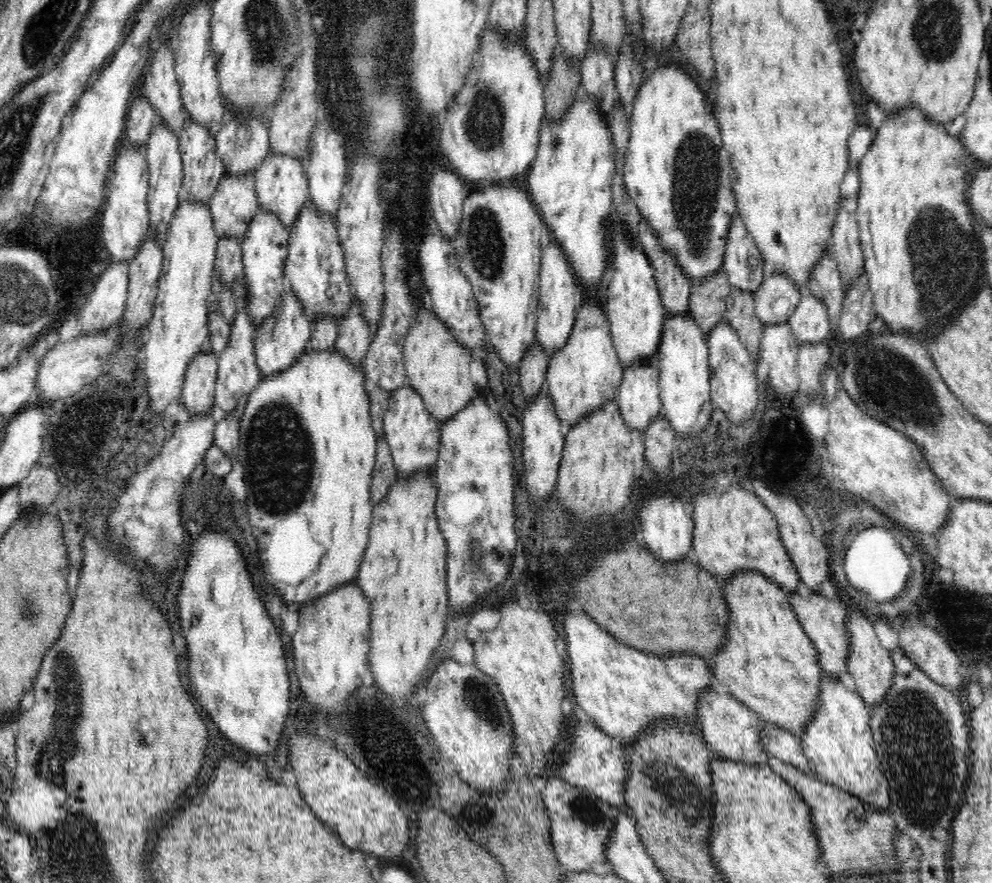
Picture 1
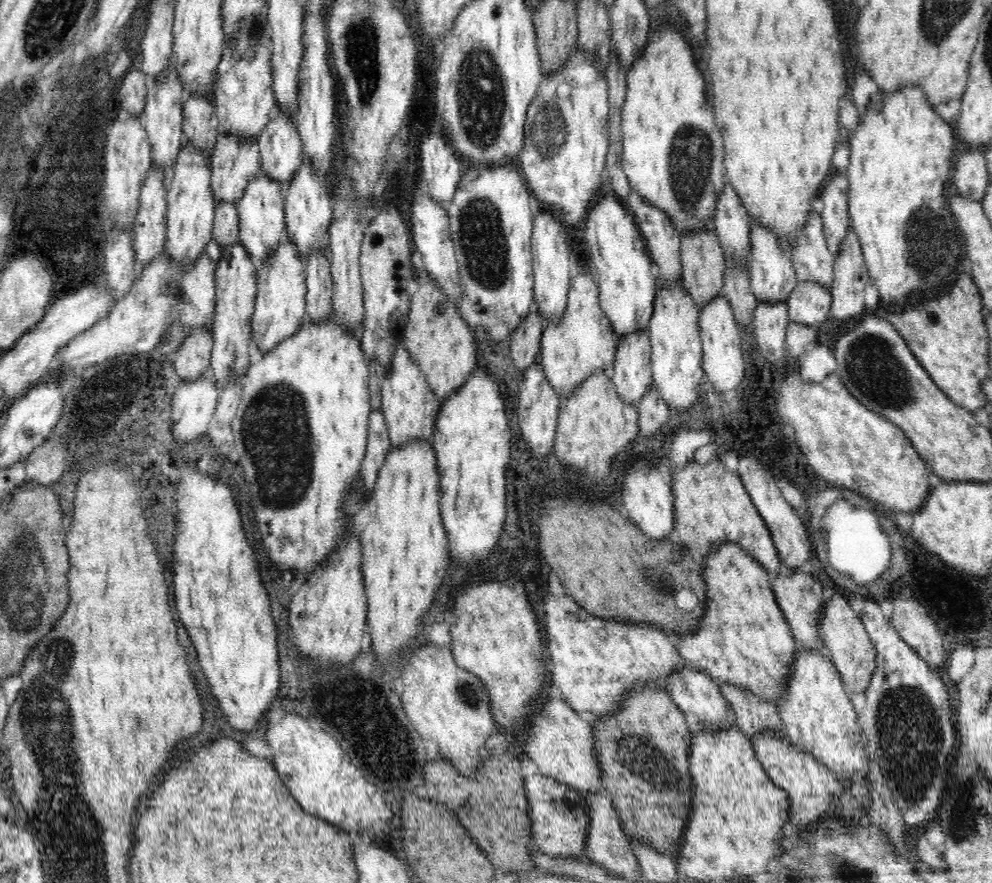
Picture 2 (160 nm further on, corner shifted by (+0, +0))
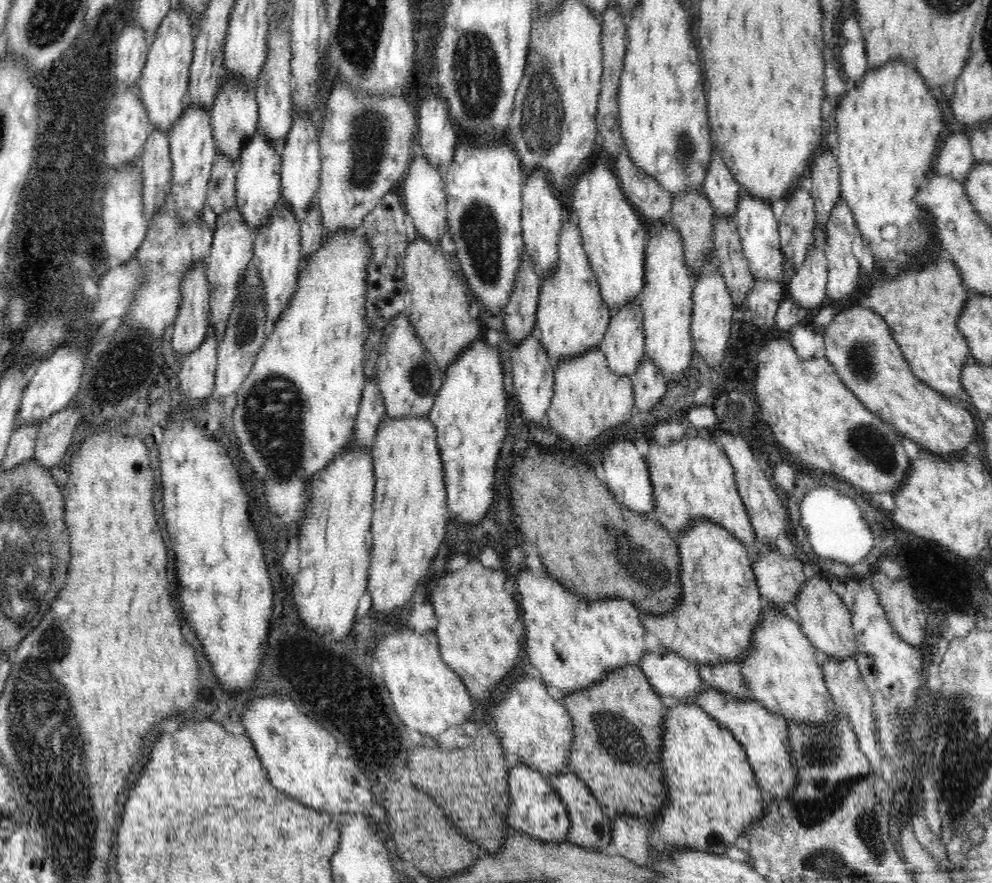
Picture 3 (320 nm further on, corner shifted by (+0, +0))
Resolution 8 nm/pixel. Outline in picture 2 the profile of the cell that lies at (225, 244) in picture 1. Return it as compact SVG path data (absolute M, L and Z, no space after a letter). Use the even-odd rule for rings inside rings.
M220 201L214 205L214 239L220 245L222 252L228 252L228 247L236 244L236 242L240 242L239 212L236 208L236 203L232 203L232 201Z

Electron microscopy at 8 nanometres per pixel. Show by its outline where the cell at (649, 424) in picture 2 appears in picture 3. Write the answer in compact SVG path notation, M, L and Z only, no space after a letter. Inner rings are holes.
M644 355L639 364L636 374L631 378L631 383L635 406L641 411L647 411L664 398L668 382L666 376L648 355Z

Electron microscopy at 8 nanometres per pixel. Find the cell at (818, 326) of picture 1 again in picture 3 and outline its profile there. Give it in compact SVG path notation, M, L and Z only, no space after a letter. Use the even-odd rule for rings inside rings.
M816 225L814 227L814 242L804 260L804 264L795 270L790 280L787 293L796 305L807 311L812 308L821 308L826 298L828 276L828 260L825 254L827 238L825 230Z

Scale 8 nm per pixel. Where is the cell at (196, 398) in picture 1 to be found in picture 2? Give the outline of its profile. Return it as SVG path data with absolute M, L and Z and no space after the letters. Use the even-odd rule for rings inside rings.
M192 327L170 357L175 371L184 381L202 378L211 372L211 352L213 347L213 333L208 327Z

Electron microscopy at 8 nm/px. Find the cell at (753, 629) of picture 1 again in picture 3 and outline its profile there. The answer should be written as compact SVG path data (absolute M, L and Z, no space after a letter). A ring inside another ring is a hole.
M692 519L675 540L680 555L682 595L670 612L658 616L654 613L642 613L641 623L644 630L655 634L663 647L693 663L715 665L720 661L736 661L742 664L741 658L751 645L753 630L761 619L761 608L764 607L752 570L752 554L728 530L708 519Z

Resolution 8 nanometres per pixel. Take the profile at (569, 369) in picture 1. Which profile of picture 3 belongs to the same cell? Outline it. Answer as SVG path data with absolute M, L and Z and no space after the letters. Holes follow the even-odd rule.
M566 215L563 220L560 230L560 260L556 268L541 280L535 324L539 342L544 345L554 367L558 366L560 359L574 358L588 350L599 348L613 313L602 299L599 282L589 264L576 222Z

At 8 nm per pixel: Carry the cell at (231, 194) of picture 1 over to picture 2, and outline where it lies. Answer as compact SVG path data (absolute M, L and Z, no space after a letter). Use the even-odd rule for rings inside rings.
M219 130L210 160L210 186L212 187L214 202L232 201L232 203L236 203L237 208L240 197L244 194L244 189L247 189L249 182L261 170L260 158L257 140L238 139L238 135Z

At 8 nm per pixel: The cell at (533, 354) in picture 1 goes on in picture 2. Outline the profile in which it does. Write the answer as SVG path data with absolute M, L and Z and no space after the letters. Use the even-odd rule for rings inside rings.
M533 303L528 314L518 324L516 330L507 338L509 342L509 355L515 368L521 373L532 366L534 362L541 360L541 336L544 328L544 320L540 316L538 306Z

